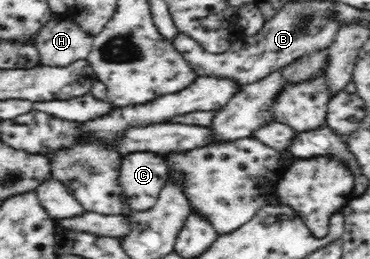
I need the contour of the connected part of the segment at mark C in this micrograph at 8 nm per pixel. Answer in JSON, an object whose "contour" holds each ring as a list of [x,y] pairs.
{"contour":[[[135,152],[127,154],[120,161],[119,181],[132,213],[146,211],[154,207],[161,190],[168,183],[169,164],[164,157],[150,152]]]}

